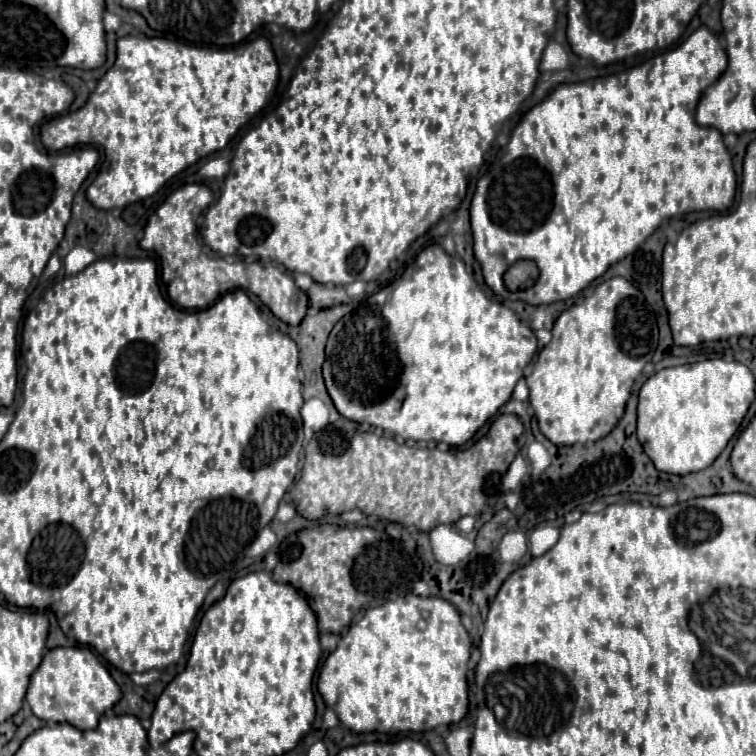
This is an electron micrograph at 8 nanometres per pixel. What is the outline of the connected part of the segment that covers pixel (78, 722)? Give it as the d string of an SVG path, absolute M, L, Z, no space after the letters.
M88 647L50 649L36 673L32 673L26 691L26 701L38 719L46 723L70 723L76 729L96 729L98 719L110 713L118 699L120 687Z

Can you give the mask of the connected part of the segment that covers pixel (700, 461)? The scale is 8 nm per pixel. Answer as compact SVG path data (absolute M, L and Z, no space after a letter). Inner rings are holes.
M728 349L718 359L706 359L690 365L668 367L654 373L638 393L638 441L658 471L686 475L712 465L732 435L738 431L750 403L754 399L754 375L735 361Z

